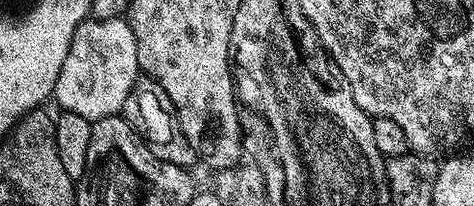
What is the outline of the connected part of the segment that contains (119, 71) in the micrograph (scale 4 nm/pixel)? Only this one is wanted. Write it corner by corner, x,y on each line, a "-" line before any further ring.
86,18
73,33
73,41
69,45
69,53
65,57
65,65
61,65
61,73
57,77
57,85
53,96
54,102
60,103
60,108
69,113
77,113
90,119
104,119
110,115
122,112
125,101
131,90
135,88
141,72
137,61
137,41
133,37
133,29
126,18
93,19

